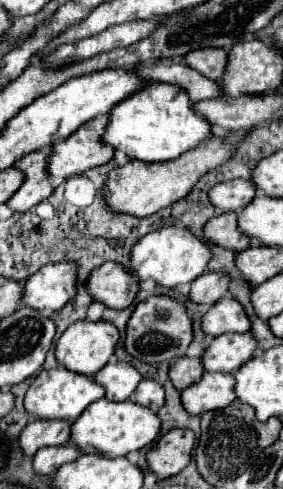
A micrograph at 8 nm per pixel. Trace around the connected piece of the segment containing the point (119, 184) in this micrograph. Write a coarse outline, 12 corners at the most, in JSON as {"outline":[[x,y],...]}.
{"outline":[[214,135],[174,161],[108,173],[106,205],[148,217],[180,201],[232,149]]}

